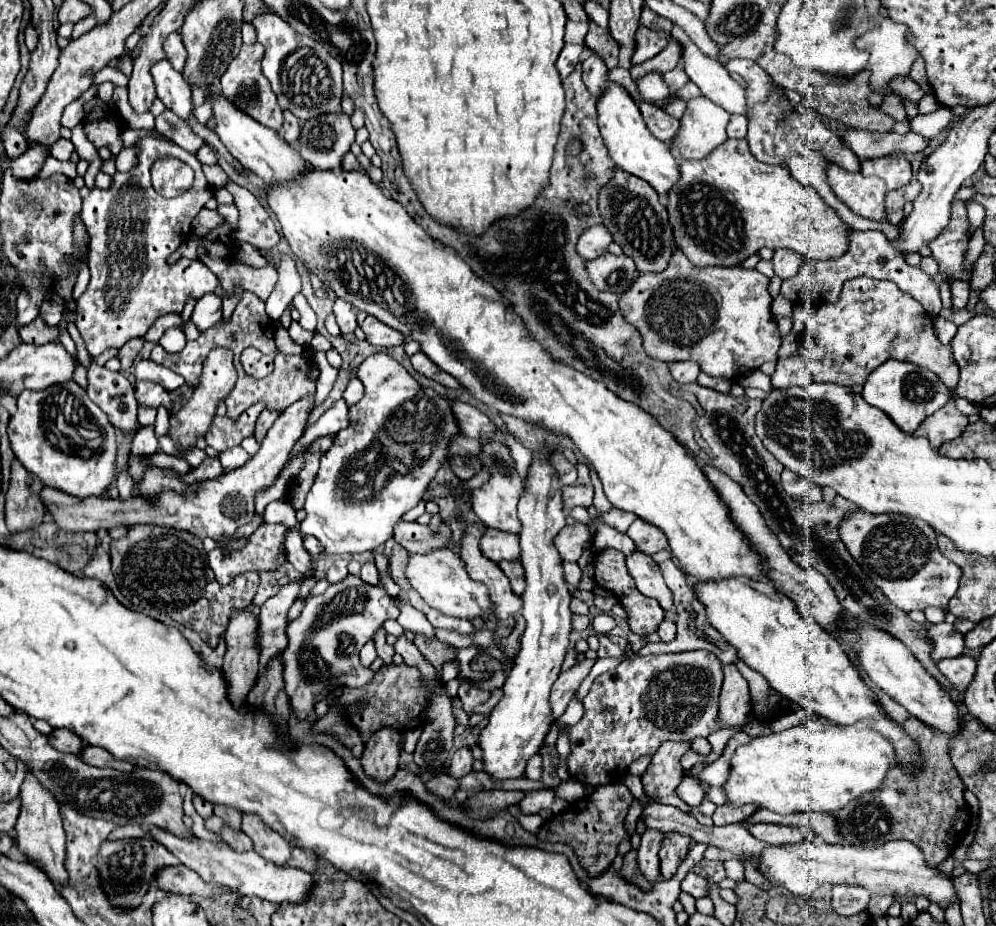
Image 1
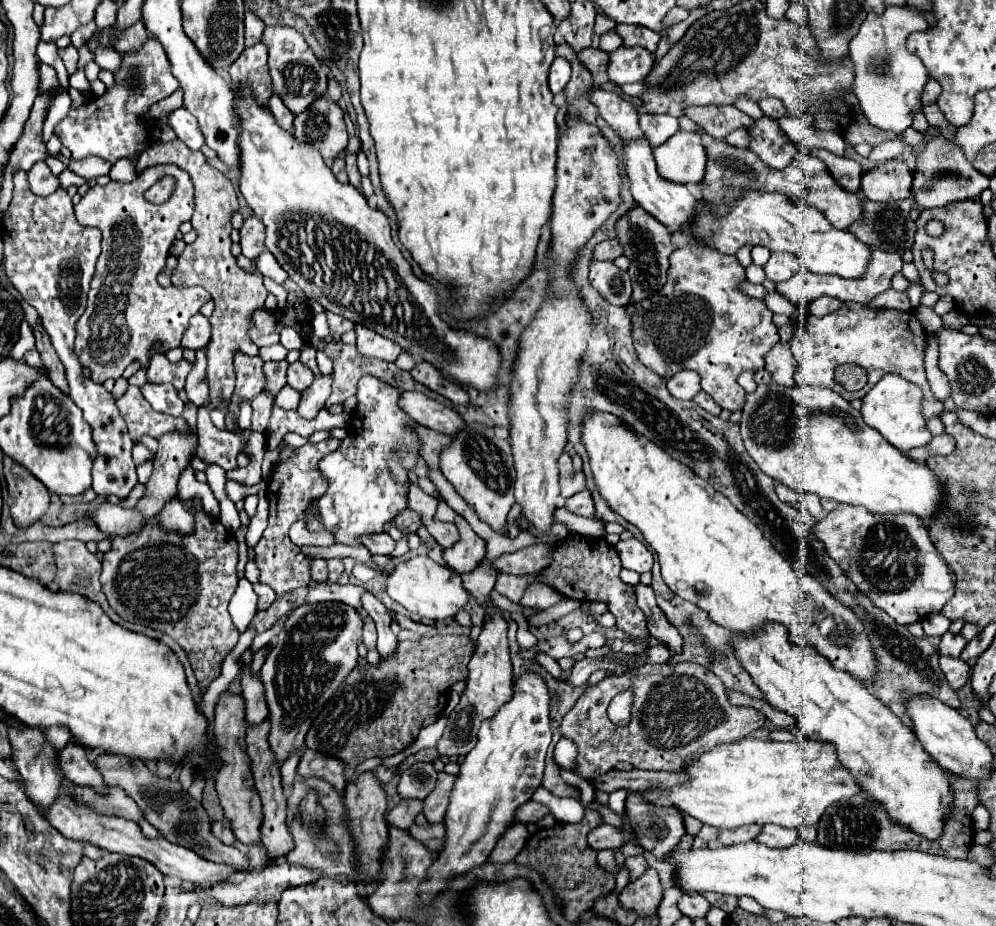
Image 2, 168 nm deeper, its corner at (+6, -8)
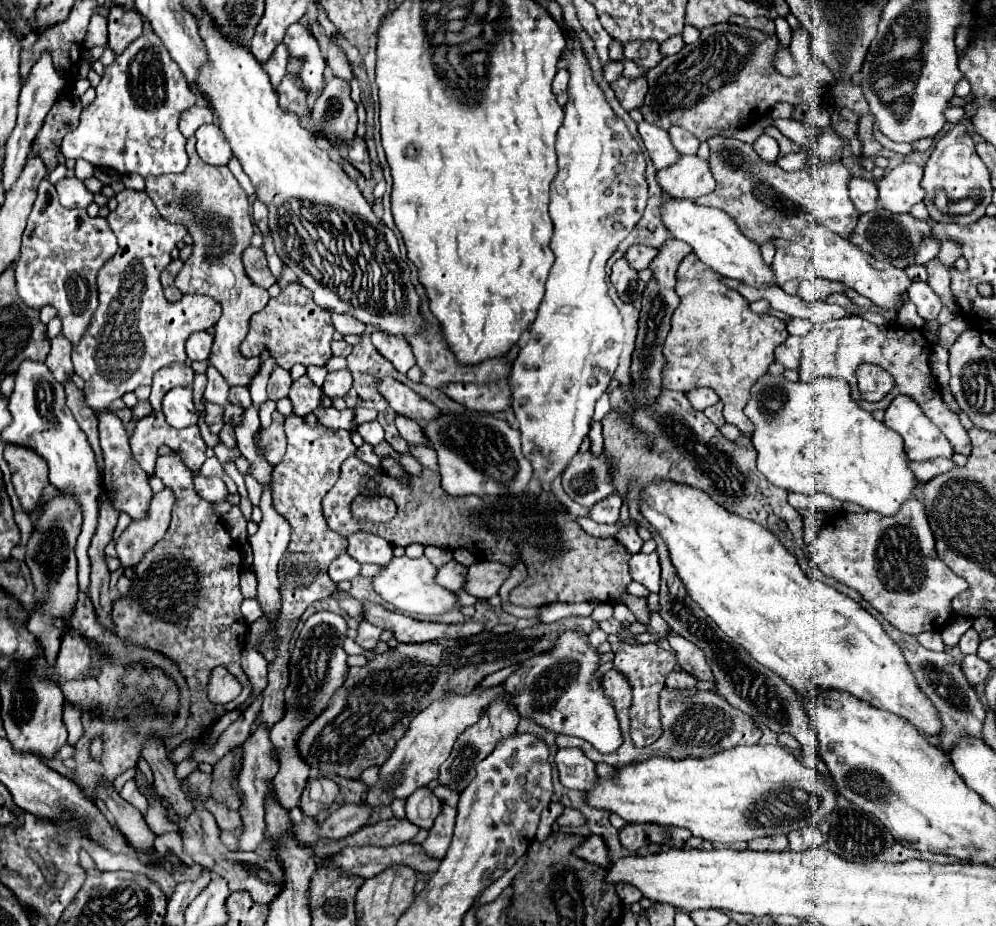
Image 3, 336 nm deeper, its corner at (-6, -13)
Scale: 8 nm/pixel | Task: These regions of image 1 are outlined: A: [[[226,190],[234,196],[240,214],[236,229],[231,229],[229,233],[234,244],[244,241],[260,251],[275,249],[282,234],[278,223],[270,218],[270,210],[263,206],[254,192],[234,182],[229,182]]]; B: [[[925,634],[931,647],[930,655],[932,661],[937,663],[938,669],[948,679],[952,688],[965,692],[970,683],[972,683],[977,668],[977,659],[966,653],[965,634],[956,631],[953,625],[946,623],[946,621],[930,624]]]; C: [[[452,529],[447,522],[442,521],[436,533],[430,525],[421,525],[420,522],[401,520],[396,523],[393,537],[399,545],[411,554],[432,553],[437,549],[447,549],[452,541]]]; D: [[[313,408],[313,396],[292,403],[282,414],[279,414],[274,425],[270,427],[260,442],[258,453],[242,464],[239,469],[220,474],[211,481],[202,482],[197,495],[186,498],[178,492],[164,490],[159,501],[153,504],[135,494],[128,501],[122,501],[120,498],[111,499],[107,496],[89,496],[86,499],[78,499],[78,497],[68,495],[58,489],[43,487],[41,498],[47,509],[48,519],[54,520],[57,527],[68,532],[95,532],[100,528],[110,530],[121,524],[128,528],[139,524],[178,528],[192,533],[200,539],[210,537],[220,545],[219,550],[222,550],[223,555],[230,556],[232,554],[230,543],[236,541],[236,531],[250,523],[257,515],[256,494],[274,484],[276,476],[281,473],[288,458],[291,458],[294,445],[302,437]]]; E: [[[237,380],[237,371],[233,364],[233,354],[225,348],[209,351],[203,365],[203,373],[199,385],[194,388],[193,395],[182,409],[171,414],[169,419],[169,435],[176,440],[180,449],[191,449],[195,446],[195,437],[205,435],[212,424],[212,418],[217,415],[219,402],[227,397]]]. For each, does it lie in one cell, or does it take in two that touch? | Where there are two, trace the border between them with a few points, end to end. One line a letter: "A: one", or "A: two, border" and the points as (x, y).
A: one
B: two, border (965, 653), (950, 658), (943, 658), (937, 663)
C: one
D: one
E: one

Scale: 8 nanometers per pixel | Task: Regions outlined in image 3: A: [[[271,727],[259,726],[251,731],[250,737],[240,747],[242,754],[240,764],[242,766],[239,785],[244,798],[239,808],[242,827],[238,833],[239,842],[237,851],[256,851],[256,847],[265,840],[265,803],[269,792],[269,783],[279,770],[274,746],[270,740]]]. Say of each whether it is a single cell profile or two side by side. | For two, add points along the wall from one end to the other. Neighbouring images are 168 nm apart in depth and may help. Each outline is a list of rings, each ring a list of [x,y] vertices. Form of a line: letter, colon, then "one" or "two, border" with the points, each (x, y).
A: one

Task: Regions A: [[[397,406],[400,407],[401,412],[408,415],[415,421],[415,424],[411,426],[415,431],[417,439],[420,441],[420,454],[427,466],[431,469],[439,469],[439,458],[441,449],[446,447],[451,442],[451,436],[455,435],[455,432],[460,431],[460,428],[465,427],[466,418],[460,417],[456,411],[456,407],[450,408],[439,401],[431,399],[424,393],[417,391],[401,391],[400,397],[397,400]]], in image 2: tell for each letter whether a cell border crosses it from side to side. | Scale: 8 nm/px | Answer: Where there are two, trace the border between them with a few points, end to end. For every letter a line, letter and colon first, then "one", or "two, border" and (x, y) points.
A: two, border (415, 424), (419, 423), (450, 436)

